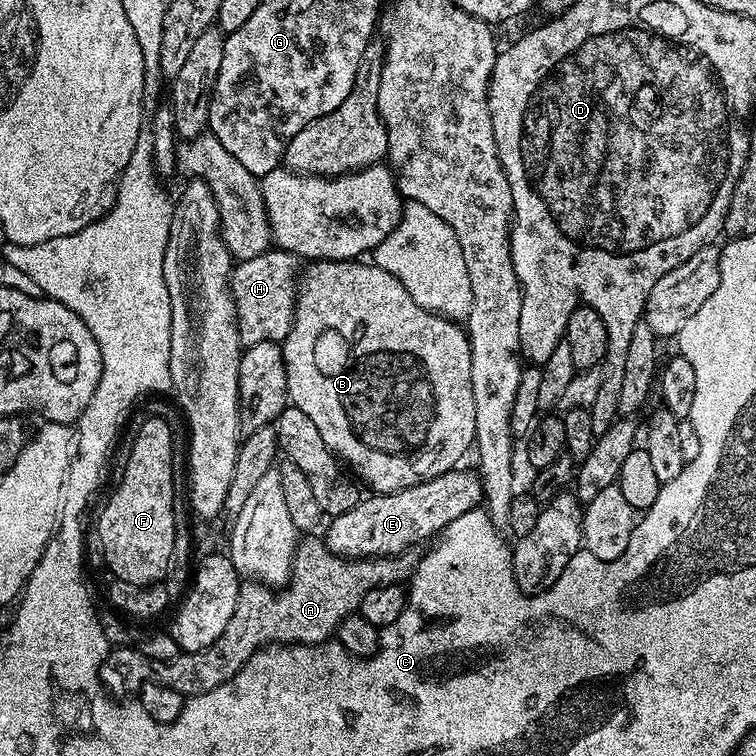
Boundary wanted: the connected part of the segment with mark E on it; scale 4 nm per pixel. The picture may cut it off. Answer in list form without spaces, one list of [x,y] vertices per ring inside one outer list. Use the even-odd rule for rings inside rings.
[[[457,466],[446,474],[438,474],[406,490],[365,495],[354,510],[346,510],[346,514],[338,514],[327,521],[326,543],[334,555],[345,558],[395,558],[406,549],[416,548],[423,540],[443,532],[450,522],[454,522],[454,518],[462,518],[462,514],[481,507],[483,499],[484,487],[480,484],[479,475],[475,471],[467,472],[464,466]]]

